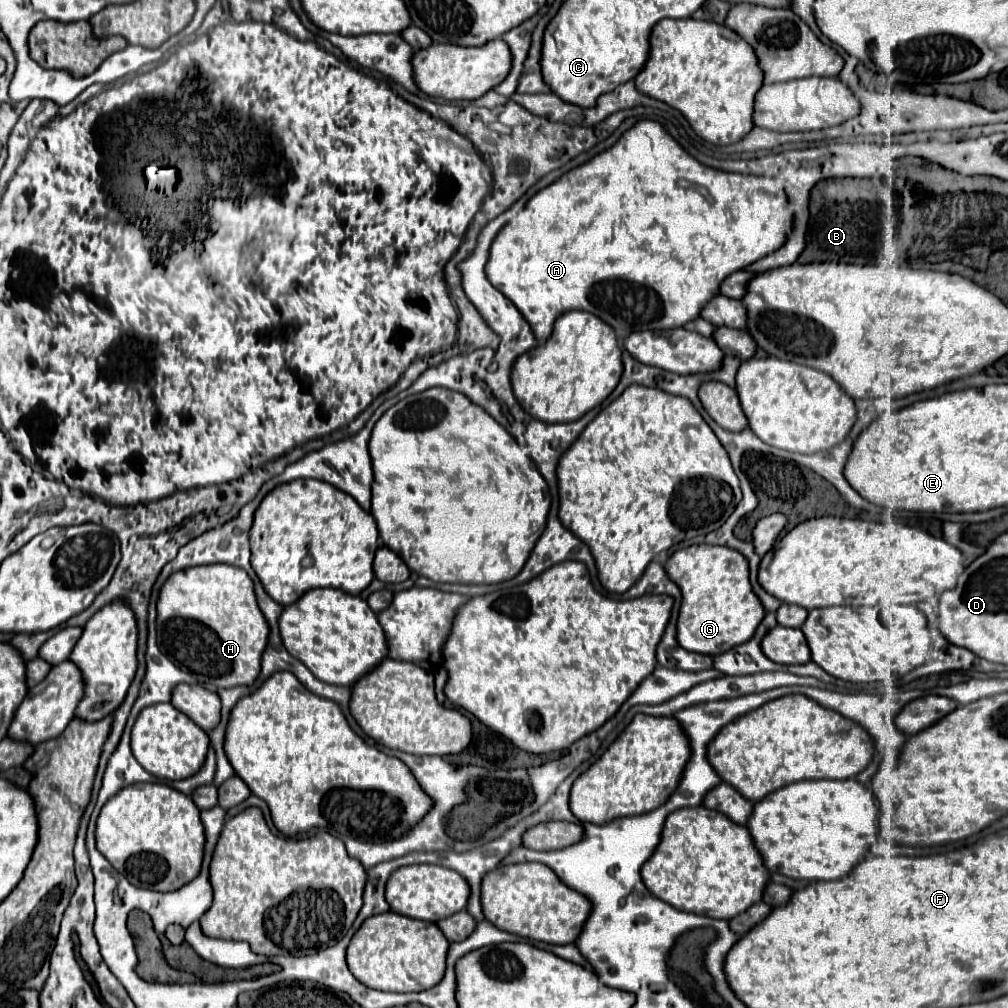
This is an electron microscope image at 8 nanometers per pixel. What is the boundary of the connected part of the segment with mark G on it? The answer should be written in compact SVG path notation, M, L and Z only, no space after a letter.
M712 544L682 548L668 558L666 572L678 582L684 596L678 618L678 644L686 650L718 656L750 640L766 616L750 584L748 560L734 548Z

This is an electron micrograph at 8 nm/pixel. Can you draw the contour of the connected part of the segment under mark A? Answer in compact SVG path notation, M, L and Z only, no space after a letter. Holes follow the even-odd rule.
M640 120L636 126L624 132L622 138L612 148L596 154L586 164L566 172L554 184L540 190L526 204L526 208L518 212L496 236L490 250L486 274L490 274L490 282L494 282L494 286L498 286L498 290L502 290L502 294L506 294L518 306L518 310L522 310L526 320L534 326L534 334L538 334L538 342L546 342L552 336L552 326L556 318L560 318L560 314L570 312L570 310L586 310L586 312L598 314L606 324L614 326L616 332L632 334L632 332L642 332L642 330L670 330L670 328L682 328L684 324L700 318L704 304L708 304L712 298L720 294L720 286L730 274L744 270L746 266L780 250L786 244L792 230L794 230L794 208L788 200L782 180L724 172L724 170L704 166L692 154L688 154L664 130L660 122ZM694 186L702 186L704 192L710 196L710 200L704 200L704 192L696 192Z

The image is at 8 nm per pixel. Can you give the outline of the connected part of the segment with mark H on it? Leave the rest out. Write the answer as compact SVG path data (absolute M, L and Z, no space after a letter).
M214 564L196 566L172 574L160 590L158 598L158 634L162 638L162 652L180 668L196 678L198 684L210 684L214 688L252 686L260 676L262 654L268 646L270 626L258 606L254 582L242 568Z

